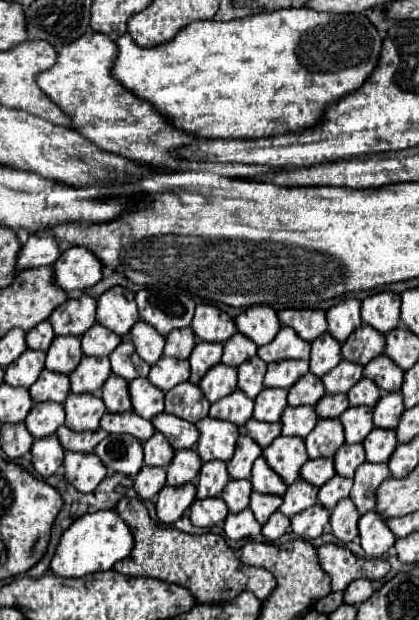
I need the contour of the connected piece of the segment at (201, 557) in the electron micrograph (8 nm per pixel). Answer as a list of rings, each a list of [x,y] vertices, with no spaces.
[[[123,497],[117,507],[117,515],[131,527],[131,533],[135,537],[135,545],[129,557],[115,563],[115,571],[123,575],[135,575],[135,577],[153,577],[165,583],[175,583],[179,587],[185,587],[193,593],[197,603],[221,603],[231,601],[241,591],[253,591],[259,601],[265,601],[269,593],[275,589],[275,577],[259,567],[245,567],[233,549],[227,547],[225,539],[215,533],[203,533],[203,535],[191,535],[183,533],[175,527],[165,527],[161,523],[151,521],[145,505],[139,499]]]

